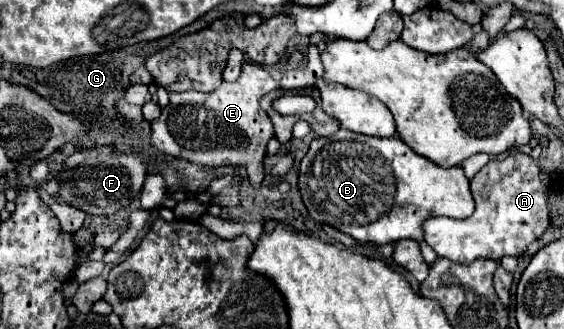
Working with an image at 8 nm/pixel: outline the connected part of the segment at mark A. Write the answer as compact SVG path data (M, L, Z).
M518 153L516 157L508 155L504 161L492 159L482 167L482 171L478 171L470 185L476 187L476 211L468 219L456 221L436 217L424 223L424 241L438 257L446 257L462 265L468 265L478 257L494 261L500 261L506 253L516 257L548 229L548 195L542 171L530 155Z

